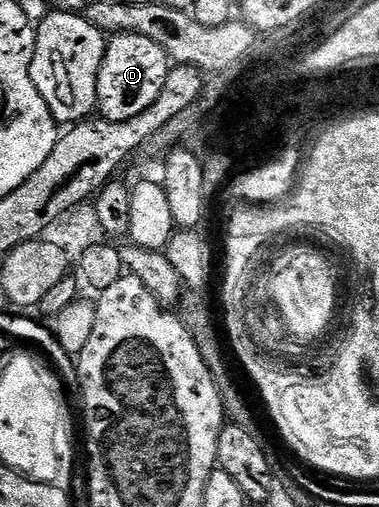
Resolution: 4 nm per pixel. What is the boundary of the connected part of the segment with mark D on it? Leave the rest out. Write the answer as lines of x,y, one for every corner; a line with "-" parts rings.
113,34
105,44
99,69
97,112
111,122
126,122
156,101
170,70
170,60
160,45
140,34

